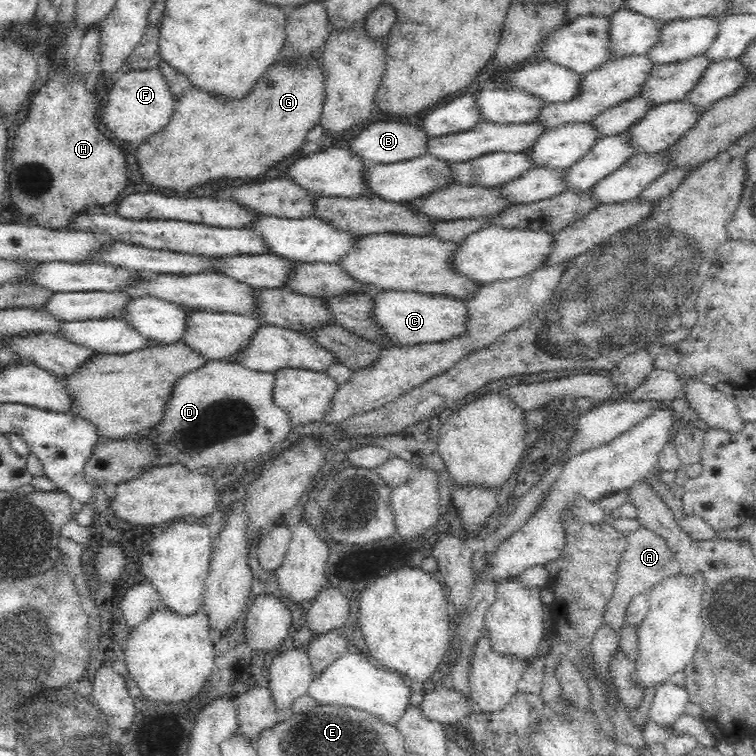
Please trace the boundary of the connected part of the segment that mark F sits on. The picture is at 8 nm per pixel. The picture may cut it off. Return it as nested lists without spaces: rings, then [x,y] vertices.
[[[124,69],[114,79],[114,86],[108,92],[108,98],[102,102],[100,118],[116,140],[137,146],[170,122],[176,101],[158,69]]]

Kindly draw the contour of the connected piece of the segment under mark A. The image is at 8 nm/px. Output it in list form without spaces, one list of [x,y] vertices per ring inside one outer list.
[[[638,526],[634,532],[627,535],[627,547],[618,563],[619,575],[615,582],[615,591],[606,605],[603,624],[614,631],[616,639],[621,639],[622,627],[625,625],[625,614],[633,596],[646,593],[668,576],[681,572],[679,562],[675,559],[675,552],[667,545],[667,540],[645,526]]]

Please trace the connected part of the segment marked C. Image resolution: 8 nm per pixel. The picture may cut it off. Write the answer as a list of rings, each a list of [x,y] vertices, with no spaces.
[[[390,290],[376,295],[374,301],[378,322],[398,345],[452,341],[469,333],[469,307],[464,299],[446,294]]]

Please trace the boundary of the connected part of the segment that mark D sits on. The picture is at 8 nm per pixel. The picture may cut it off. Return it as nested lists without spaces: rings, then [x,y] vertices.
[[[209,360],[201,369],[177,380],[161,424],[144,435],[150,435],[160,443],[162,456],[172,458],[173,462],[183,464],[190,470],[208,471],[256,461],[259,455],[274,450],[293,428],[288,413],[274,402],[275,380],[274,372],[252,370],[237,362]]]

